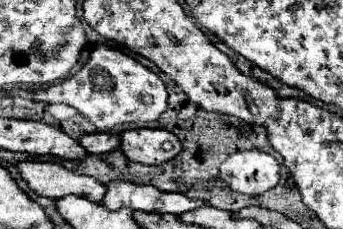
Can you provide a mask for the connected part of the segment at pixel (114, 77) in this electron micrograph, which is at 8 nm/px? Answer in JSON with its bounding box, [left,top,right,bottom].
[41,45,167,131]

